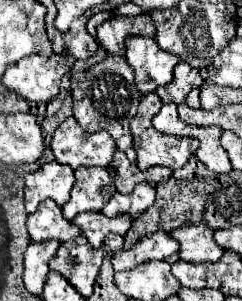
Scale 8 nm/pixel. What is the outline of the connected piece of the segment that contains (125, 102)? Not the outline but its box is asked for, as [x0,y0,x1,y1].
[72,54,140,162]

